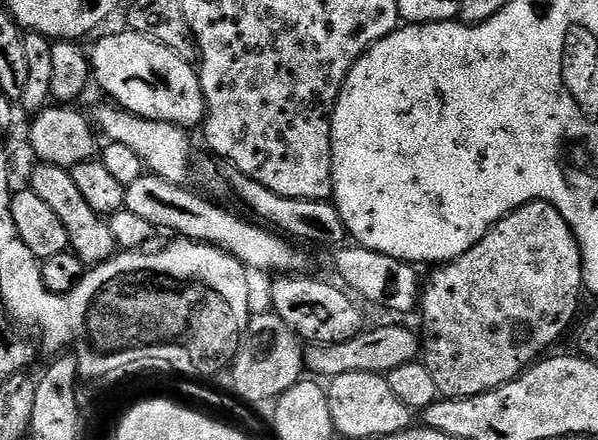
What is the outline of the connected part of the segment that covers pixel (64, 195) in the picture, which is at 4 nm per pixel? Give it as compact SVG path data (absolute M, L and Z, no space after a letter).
M49 163L36 165L32 171L30 189L38 193L38 197L42 197L42 201L46 201L50 209L54 209L54 213L58 213L58 221L66 225L70 250L85 265L104 263L107 259L112 258L116 242L108 229L107 222L101 216L96 215L94 209L90 209L90 205L86 205L82 192L74 186L74 177L69 168L55 167Z

